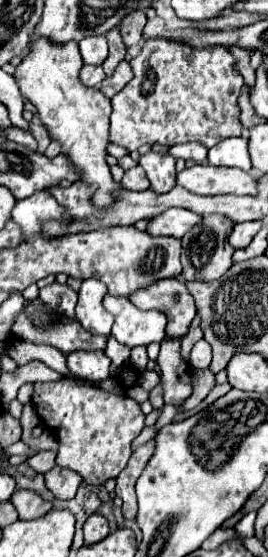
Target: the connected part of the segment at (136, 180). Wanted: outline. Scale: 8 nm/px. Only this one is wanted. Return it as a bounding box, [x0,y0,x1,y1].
[121,165,149,191]

